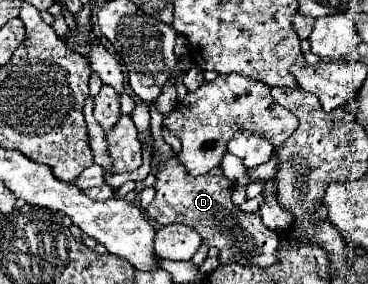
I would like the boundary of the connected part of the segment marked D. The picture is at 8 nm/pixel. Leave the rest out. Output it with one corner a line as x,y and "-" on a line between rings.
177,157
167,159
161,167
157,167
155,181
155,199
151,201
147,213
159,225
181,223
195,229
203,243
211,247
219,247
219,261
225,263
241,263
241,265
261,265
269,267
277,259
279,235
263,225
259,213
243,213
237,205
231,203
231,187
233,183
223,175
223,169
211,169
201,177
191,177
185,167
177,161

